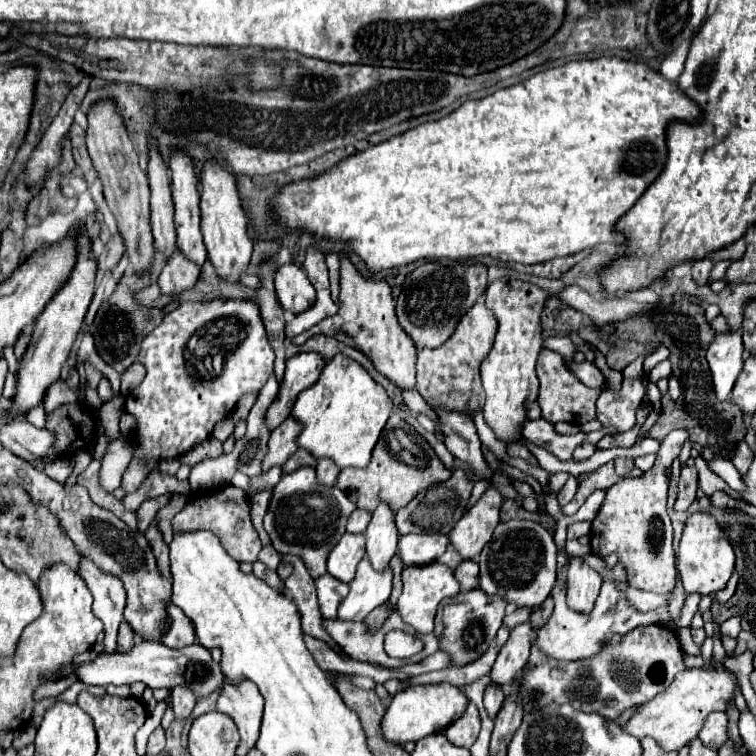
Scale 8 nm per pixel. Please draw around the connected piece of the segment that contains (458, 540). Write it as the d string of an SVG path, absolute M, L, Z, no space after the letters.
M487 490L449 532L449 542L463 560L479 558L483 546L489 542L495 526L499 524L501 502L503 498L497 490Z

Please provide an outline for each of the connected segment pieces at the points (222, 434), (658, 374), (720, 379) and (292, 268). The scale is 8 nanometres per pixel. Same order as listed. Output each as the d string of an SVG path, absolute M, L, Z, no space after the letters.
M231 418L221 420L221 422L213 428L213 436L215 436L217 440L221 440L221 442L225 442L231 434L233 434L233 422L231 422Z
M668 359L657 364L649 374L649 379L653 383L656 383L662 378L668 378L672 374L672 366Z
M739 332L717 334L707 350L707 362L713 374L713 388L719 402L727 400L737 376L743 370L743 344Z
M287 262L277 270L275 290L281 306L293 314L309 310L317 300L317 292L309 282L305 270L293 262Z

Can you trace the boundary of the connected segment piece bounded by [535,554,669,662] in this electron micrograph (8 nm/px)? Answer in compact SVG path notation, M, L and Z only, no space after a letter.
M566 555L566 565L561 570L561 575L558 578L555 587L551 594L554 600L553 616L549 618L549 622L539 630L539 636L535 638L535 646L539 648L541 654L553 658L553 660L567 660L567 662L573 662L573 660L583 660L583 658L591 658L595 656L603 644L605 644L605 638L609 638L609 634L627 634L629 630L633 630L635 626L647 626L651 622L657 622L657 620L669 620L669 612L667 608L657 608L657 610L651 610L647 614L641 614L637 610L633 610L631 606L627 606L627 600L625 600L625 594L613 584L613 582L603 582L601 586L601 592L599 592L599 598L597 598L597 608L583 616L583 614L577 614L573 610L567 608L566 601L566 581L567 571L569 566L570 556Z

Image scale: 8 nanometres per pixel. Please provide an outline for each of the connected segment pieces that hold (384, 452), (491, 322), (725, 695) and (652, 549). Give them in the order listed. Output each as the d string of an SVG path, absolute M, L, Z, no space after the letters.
M391 414L387 420L377 446L373 448L373 456L367 468L361 470L341 470L337 478L337 488L345 492L355 494L355 504L357 508L363 508L367 512L373 512L379 504L387 504L393 512L409 504L417 492L433 486L447 482L451 478L451 472L441 466L441 460L429 446L429 442L415 432L399 414Z
M479 300L465 318L461 318L455 334L439 348L417 352L417 390L429 406L445 412L459 412L473 418L485 402L485 392L479 378L479 366L493 348L497 320Z
M691 668L683 670L677 674L671 686L667 690L659 692L653 700L643 702L637 712L621 726L623 732L643 740L643 738L653 738L663 750L681 750L689 740L693 740L707 714L713 710L725 710L727 702L733 700L733 688L737 686L737 678L727 672L707 672L701 668Z
M673 430L661 440L661 448L657 452L657 460L651 470L643 472L641 476L625 476L621 482L613 484L607 490L607 496L591 524L591 554L597 558L607 558L609 554L617 554L619 562L627 572L627 580L631 586L667 594L673 592L677 584L677 570L675 570L675 550L673 550L673 526L667 516L667 490L669 480L667 472L671 470L673 460L679 456L683 442L689 438L685 430Z

